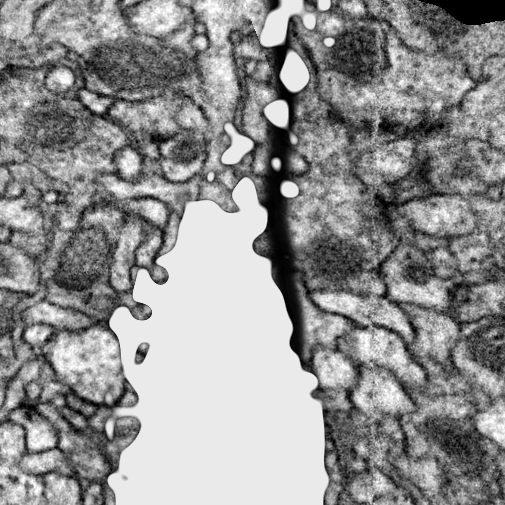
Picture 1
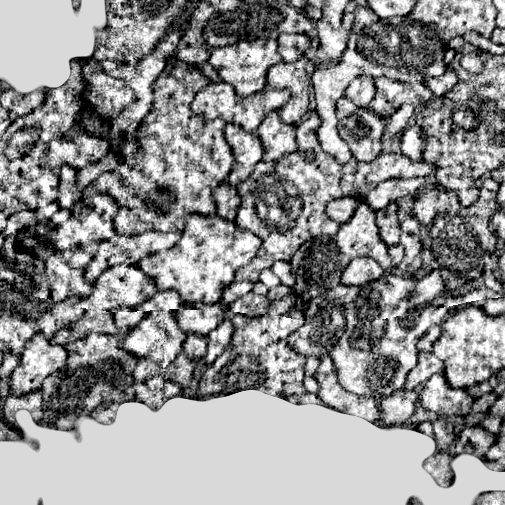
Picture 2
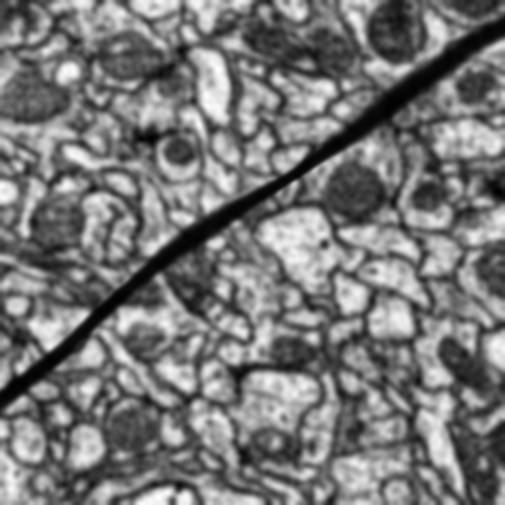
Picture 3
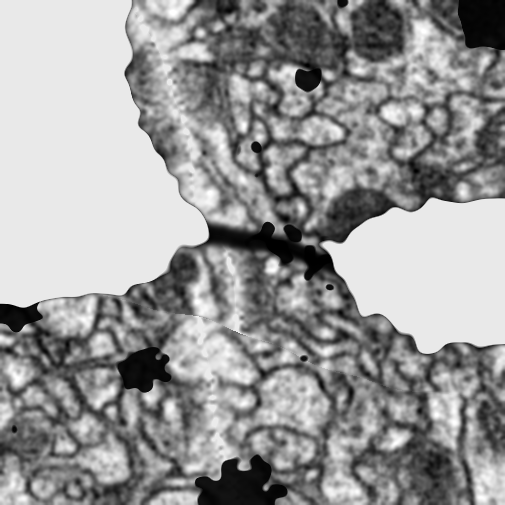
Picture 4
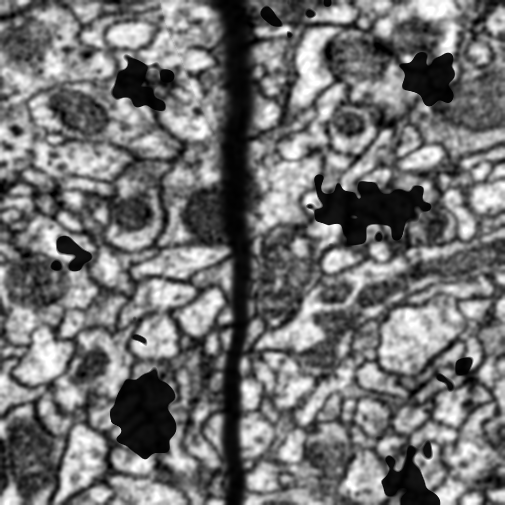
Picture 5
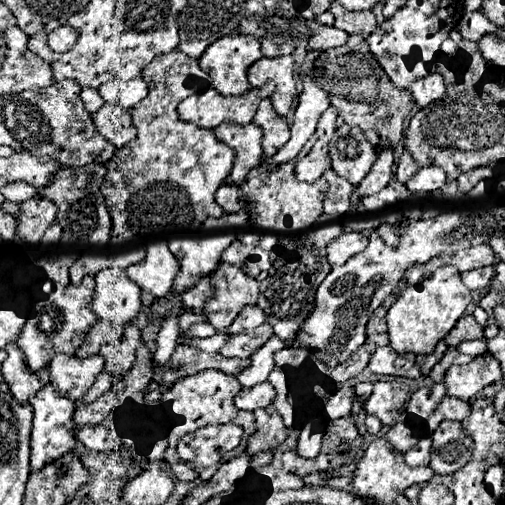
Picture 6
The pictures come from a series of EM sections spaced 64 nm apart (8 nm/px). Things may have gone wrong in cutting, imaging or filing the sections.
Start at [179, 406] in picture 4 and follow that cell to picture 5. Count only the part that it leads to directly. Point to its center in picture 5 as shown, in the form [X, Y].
[293, 451]

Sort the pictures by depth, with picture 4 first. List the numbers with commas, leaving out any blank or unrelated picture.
4, 6, 5, 3, 1, 2

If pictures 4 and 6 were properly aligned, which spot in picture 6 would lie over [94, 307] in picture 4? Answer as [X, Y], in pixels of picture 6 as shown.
[389, 324]

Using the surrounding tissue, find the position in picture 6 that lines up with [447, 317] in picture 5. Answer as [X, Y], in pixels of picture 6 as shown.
[453, 291]

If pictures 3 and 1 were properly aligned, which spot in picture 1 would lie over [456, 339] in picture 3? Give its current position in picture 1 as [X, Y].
[446, 409]

